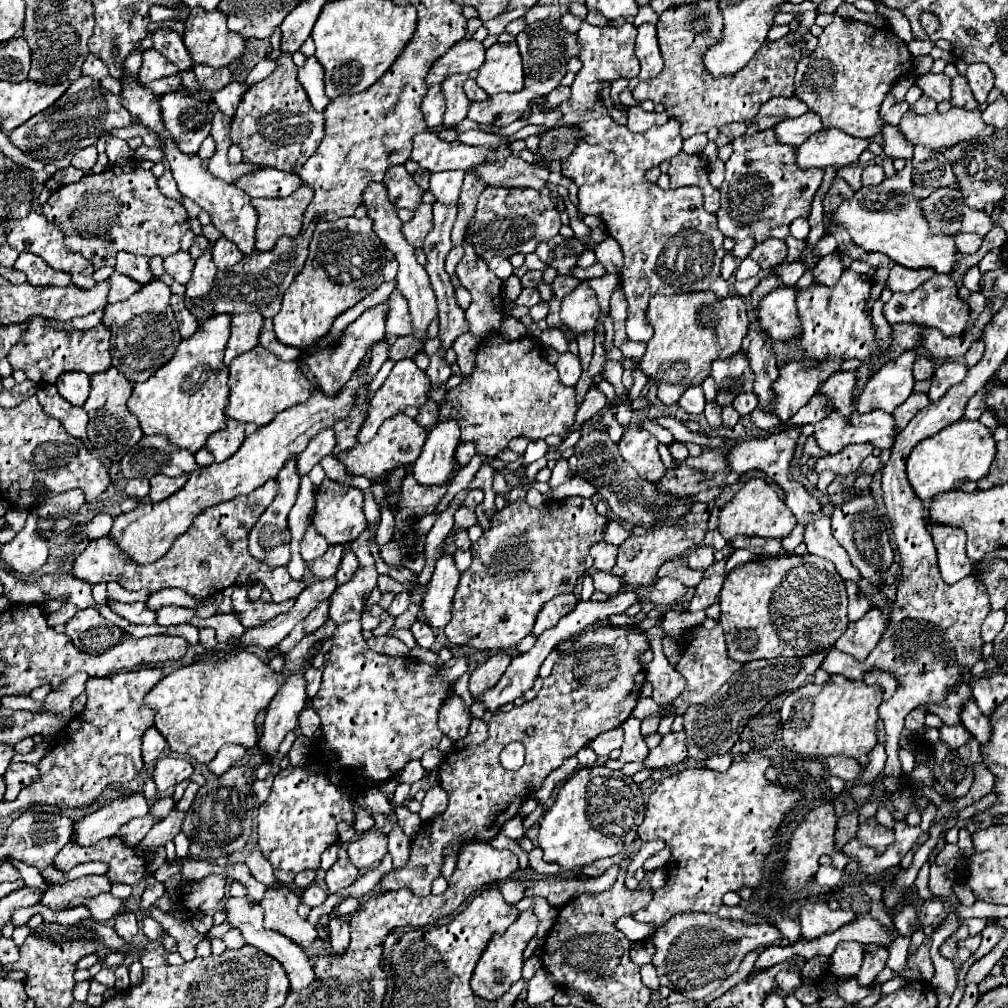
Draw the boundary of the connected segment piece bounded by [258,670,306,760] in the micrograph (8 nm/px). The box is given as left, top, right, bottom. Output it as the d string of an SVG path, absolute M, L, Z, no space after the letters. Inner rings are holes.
M302 670L284 678L284 686L268 706L264 732L258 742L258 748L262 748L262 752L266 752L270 760L276 758L278 746L284 740L284 736L298 726L298 712L304 708L304 704L306 704L306 688Z

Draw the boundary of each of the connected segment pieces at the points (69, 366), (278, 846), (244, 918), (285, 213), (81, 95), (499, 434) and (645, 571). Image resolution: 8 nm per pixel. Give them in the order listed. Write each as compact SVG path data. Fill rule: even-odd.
M32 318L28 332L10 350L8 362L12 364L14 370L24 370L28 380L36 384L54 384L62 372L86 372L86 374L104 372L110 366L108 340L110 340L110 332L102 324L84 332L76 332L76 330L64 332L44 326L42 318Z
M332 455L325 456L320 465L330 479L363 492L364 514L370 526L350 544L350 550L360 562L356 574L346 584L340 584L328 598L336 632L330 638L330 658L322 666L320 690L312 698L312 706L322 720L322 736L316 742L320 750L312 754L312 760L318 762L318 770L310 772L306 766L280 770L268 800L258 808L258 846L282 884L290 884L294 876L306 868L316 870L320 866L320 854L338 842L336 826L340 822L354 826L354 798L366 786L394 778L410 760L422 758L426 750L438 746L442 738L436 724L438 710L450 690L450 684L434 678L438 666L428 666L414 658L392 658L372 652L362 638L360 616L364 600L374 590L378 578L374 558L368 550L368 538L372 536L372 524L380 520L380 511L370 490L370 479L349 475L345 466ZM332 774L338 774L340 782L332 782Z
M228 896L228 898L222 900L222 904L224 904L224 912L226 912L226 922L230 922L234 928L238 928L242 932L244 940L250 946L254 946L258 950L264 950L266 954L270 954L272 958L276 958L284 966L284 970L290 978L290 988L292 990L308 988L316 980L314 968L310 964L310 956L302 948L298 948L298 944L294 944L292 940L286 940L286 936L262 926L262 906L258 902L250 902L248 896L238 896L238 898Z
M302 184L288 198L256 198L252 206L258 212L256 250L272 250L280 236L296 236L302 230L302 214L312 200L310 186Z
M82 76L74 82L48 110L32 116L26 124L14 128L10 132L10 142L20 148L20 144L34 142L36 144L36 160L44 164L54 164L56 168L70 166L74 152L82 150L84 146L96 144L100 132L110 132L114 128L130 128L136 126L138 120L130 116L130 112L122 106L118 94L110 94L100 82Z
M496 334L480 344L472 376L446 392L438 420L458 420L462 430L460 440L474 440L480 454L494 458L514 436L530 440L550 434L564 436L574 426L576 410L576 388L564 386L558 380L556 366L546 362L540 348L532 346L532 338L506 340Z
M710 500L706 504L694 502L690 512L686 512L686 520L682 520L682 524L674 522L674 526L660 526L654 532L644 534L644 536L628 536L620 546L618 560L616 560L616 566L614 566L612 574L620 576L624 580L624 584L634 584L634 586L650 586L650 584L654 584L656 572L666 560L670 560L670 558L674 558L678 554L684 554L686 550L692 550L698 544L702 544L712 504L714 504L714 500Z

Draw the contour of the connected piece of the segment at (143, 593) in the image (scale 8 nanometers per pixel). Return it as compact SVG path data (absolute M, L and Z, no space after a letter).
M108 582L108 598L114 602L144 602L150 596L150 590L140 590L140 592L130 592L122 588L118 582Z

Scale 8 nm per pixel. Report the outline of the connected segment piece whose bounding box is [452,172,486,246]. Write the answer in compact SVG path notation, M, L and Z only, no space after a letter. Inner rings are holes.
M466 174L464 176L464 186L462 186L462 192L460 192L460 200L458 200L458 218L456 218L456 224L454 224L454 230L452 230L452 244L458 246L462 244L462 238L464 238L464 230L468 226L468 222L472 220L474 216L474 208L478 204L478 196L484 192L484 184L478 182L474 178L474 174Z

